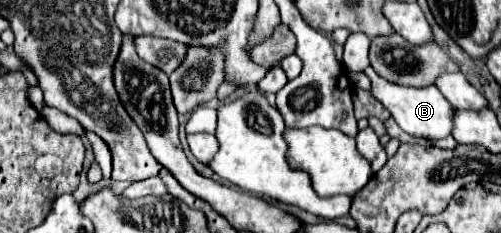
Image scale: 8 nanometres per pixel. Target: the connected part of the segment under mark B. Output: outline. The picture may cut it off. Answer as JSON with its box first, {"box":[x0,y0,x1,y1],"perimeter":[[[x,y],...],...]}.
{"box":[365,67,453,139],"perimeter":[[[373,67],[365,69],[367,77],[371,79],[371,95],[391,113],[391,117],[397,121],[397,125],[407,131],[409,135],[415,135],[419,139],[443,139],[451,135],[453,127],[453,107],[451,103],[439,93],[437,87],[405,87],[395,85],[379,77]]]}

